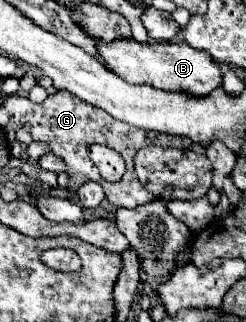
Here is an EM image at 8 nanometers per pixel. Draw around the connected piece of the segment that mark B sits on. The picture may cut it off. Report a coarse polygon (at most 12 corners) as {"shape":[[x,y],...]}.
{"shape":[[94,38],[130,84],[206,96],[220,66],[188,44]]}

